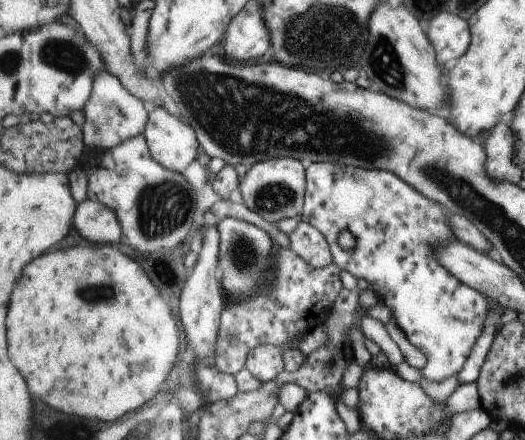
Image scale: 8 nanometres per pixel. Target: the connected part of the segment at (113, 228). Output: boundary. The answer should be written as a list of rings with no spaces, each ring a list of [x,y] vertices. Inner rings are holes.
[[[87,199],[79,203],[73,220],[79,234],[91,242],[117,244],[123,231],[116,212],[103,203]]]

